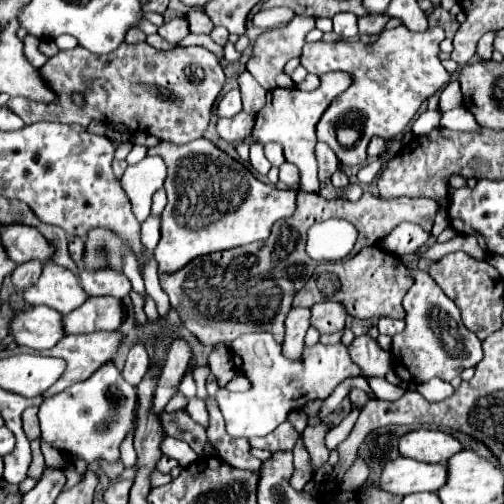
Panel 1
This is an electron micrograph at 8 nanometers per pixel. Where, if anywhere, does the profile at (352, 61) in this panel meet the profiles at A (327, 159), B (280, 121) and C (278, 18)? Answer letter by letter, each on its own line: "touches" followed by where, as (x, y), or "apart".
A: touches (331, 149)
B: touches (333, 98)
C: apart

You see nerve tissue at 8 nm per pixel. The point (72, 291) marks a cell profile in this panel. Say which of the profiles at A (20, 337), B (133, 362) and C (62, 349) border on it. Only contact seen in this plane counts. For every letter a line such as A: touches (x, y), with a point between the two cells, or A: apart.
A: touches (46, 306)
B: apart
C: apart

